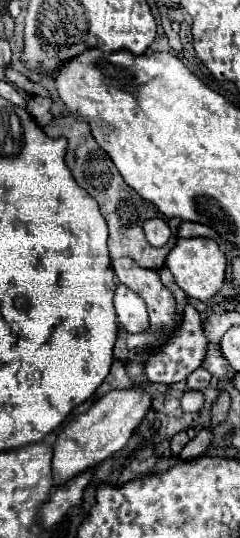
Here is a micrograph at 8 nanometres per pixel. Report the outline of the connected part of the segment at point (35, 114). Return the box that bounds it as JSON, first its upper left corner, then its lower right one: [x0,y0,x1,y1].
[26,96,52,128]

